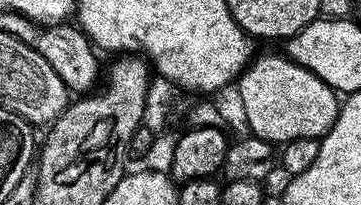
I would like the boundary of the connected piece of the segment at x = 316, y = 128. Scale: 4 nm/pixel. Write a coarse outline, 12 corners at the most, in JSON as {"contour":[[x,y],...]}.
{"contour":[[278,54],[237,79],[249,131],[271,144],[321,139],[337,91]]}

